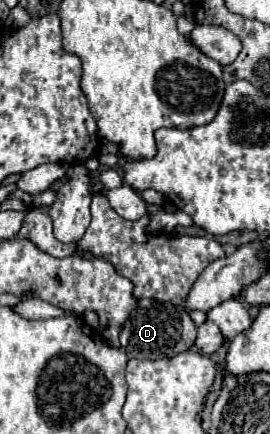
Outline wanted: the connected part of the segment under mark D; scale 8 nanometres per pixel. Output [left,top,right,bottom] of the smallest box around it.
[120,300,196,360]

